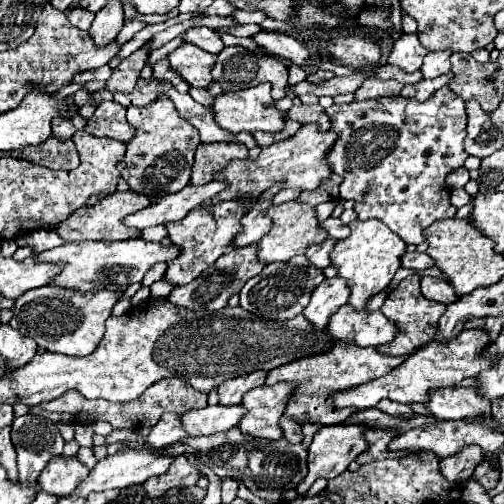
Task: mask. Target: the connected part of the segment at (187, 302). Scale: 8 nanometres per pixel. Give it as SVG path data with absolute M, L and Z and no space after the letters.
M246 245L246 247L234 247L230 253L222 255L212 267L202 271L200 277L196 277L192 283L176 287L168 297L178 303L180 307L190 309L222 309L228 305L228 299L244 287L244 283L258 275L264 269L262 261L258 261L258 245Z

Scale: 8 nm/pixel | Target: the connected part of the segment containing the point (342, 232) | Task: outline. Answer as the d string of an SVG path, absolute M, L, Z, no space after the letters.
M330 217L330 219L326 219L324 223L322 223L322 227L328 231L328 237L330 239L346 239L348 235L350 235L350 227L348 225L344 225L340 219L336 219L336 217Z

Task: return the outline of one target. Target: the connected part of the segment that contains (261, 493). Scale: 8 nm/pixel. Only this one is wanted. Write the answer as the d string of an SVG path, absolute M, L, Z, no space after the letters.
M238 427L210 437L186 437L182 439L182 443L200 451L200 461L210 467L218 477L232 477L242 481L256 497L262 497L268 503L276 503L282 491L296 489L308 473L308 449L304 449L302 445L286 443L286 439L256 439L242 433Z

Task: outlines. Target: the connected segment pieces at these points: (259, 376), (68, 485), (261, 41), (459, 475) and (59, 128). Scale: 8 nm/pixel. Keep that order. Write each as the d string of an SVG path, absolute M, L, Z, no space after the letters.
M254 371L250 375L240 375L236 379L230 379L226 383L222 383L218 387L218 395L220 395L220 403L222 405L238 405L244 397L244 393L248 393L254 387L264 385L266 381L266 371Z
M56 455L50 459L42 475L38 477L38 485L42 491L58 495L58 497L68 497L82 479L86 479L88 467L78 461L78 457L62 457Z
M260 31L260 33L254 35L252 39L254 39L260 47L264 47L270 55L290 59L292 63L296 63L296 65L300 65L300 67L308 67L308 63L310 63L310 51L308 51L308 47L306 47L304 43L300 43L298 39L294 39L292 35Z
M464 447L458 455L446 457L440 461L440 471L446 479L454 483L464 483L472 477L476 465L480 465L486 459L484 451L480 447Z
M76 115L74 119L54 119L54 123L52 123L52 133L54 133L54 137L58 137L60 141L66 141L66 139L70 139L76 131L80 131L80 129L84 129L86 127L86 121L80 117L80 115Z

